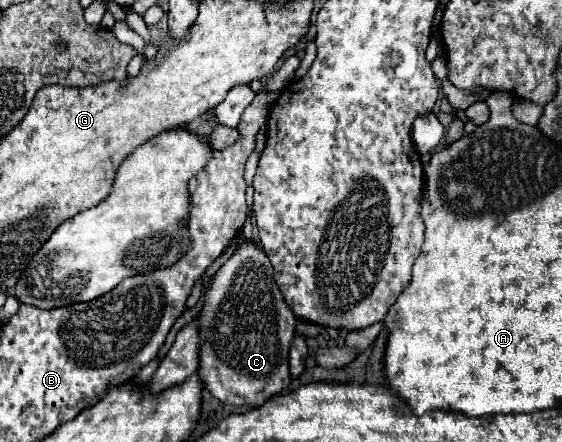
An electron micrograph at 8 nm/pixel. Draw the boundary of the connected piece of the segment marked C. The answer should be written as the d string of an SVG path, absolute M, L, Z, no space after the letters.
M253 242L241 244L239 250L217 270L211 288L205 296L205 306L197 316L201 326L201 366L205 388L231 406L261 406L291 382L289 376L289 346L295 336L295 316L285 306L281 292L273 280L273 268L267 254Z

